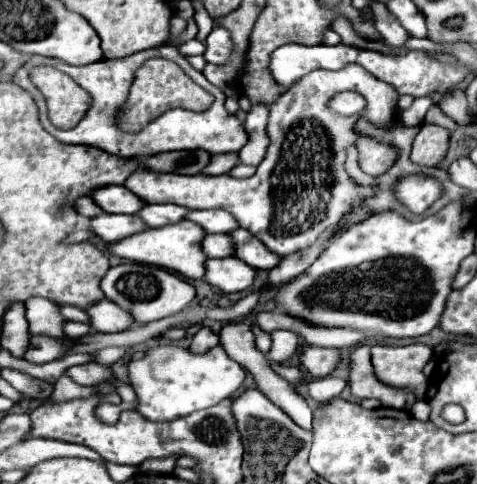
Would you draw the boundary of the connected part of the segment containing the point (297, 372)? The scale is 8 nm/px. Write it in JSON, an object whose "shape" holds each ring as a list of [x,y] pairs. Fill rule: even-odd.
{"shape":[[[271,363],[271,366],[276,373],[280,374],[280,376],[293,385],[298,381],[303,380],[303,372],[298,367],[276,365],[274,363]]]}

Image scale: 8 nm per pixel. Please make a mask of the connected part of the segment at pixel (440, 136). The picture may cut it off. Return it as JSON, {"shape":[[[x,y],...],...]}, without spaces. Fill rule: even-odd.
{"shape":[[[423,123],[412,144],[412,162],[438,166],[450,148],[450,132],[442,126]]]}

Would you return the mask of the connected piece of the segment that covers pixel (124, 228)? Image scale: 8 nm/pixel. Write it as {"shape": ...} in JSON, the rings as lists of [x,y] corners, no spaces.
{"shape":[[[100,214],[88,220],[88,230],[100,236],[104,242],[116,242],[136,232],[146,230],[144,222],[138,216],[122,216],[122,214]]]}

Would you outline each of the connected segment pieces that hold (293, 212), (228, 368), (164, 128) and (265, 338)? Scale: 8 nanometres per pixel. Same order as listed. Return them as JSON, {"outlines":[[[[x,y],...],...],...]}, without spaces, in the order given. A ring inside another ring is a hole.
{"outlines":[[[[348,64],[338,72],[330,72],[330,70],[312,70],[306,76],[302,76],[298,82],[294,82],[284,94],[280,94],[280,98],[276,102],[270,104],[270,118],[268,118],[268,138],[270,144],[266,148],[266,156],[260,162],[258,170],[254,176],[244,178],[244,180],[236,180],[228,174],[220,174],[220,176],[204,176],[204,174],[196,174],[196,176],[180,176],[180,174],[156,174],[156,172],[144,172],[144,166],[140,166],[126,182],[124,186],[134,192],[140,200],[144,200],[146,204],[178,204],[190,210],[206,210],[206,208],[224,208],[226,212],[230,212],[240,228],[246,228],[248,232],[252,232],[254,236],[258,236],[258,240],[274,254],[278,256],[288,256],[292,252],[304,250],[308,246],[314,244],[314,240],[328,228],[332,228],[352,206],[354,200],[364,200],[368,196],[374,196],[376,190],[374,188],[362,188],[356,186],[356,182],[352,182],[352,178],[346,176],[344,170],[344,158],[346,158],[346,146],[350,144],[348,132],[350,132],[350,124],[354,124],[358,120],[358,116],[336,116],[332,112],[328,112],[328,100],[336,94],[336,92],[344,92],[344,90],[356,90],[358,94],[362,94],[366,98],[366,110],[364,116],[382,126],[382,124],[390,124],[396,118],[396,102],[398,102],[398,94],[394,92],[394,88],[382,80],[376,80],[372,74],[364,72],[364,68],[360,64]]],[[[176,344],[154,346],[148,348],[140,360],[128,364],[128,378],[138,398],[136,412],[150,422],[172,422],[196,410],[210,408],[230,398],[242,386],[244,376],[244,368],[234,362],[222,346],[202,354]]],[[[160,46],[160,48],[150,48],[150,50],[142,50],[138,54],[132,54],[128,58],[120,58],[120,60],[100,60],[88,66],[68,66],[60,60],[52,60],[52,58],[42,58],[42,56],[30,56],[28,64],[24,64],[24,68],[20,68],[20,72],[14,76],[14,82],[20,84],[24,90],[28,90],[34,100],[36,106],[40,110],[40,122],[44,126],[46,132],[50,132],[56,140],[60,142],[68,142],[68,144],[90,144],[96,146],[108,154],[116,154],[116,156],[150,156],[150,154],[158,154],[158,152],[168,152],[168,150],[206,150],[208,154],[230,154],[230,152],[238,152],[246,140],[248,140],[248,132],[244,128],[244,124],[230,112],[226,112],[224,108],[224,92],[218,90],[214,84],[210,84],[202,72],[194,70],[188,60],[172,46]],[[148,58],[168,58],[172,62],[176,62],[186,76],[190,76],[198,86],[202,86],[206,92],[210,92],[214,96],[214,104],[206,110],[206,112],[190,112],[190,110],[168,110],[162,116],[158,116],[156,120],[152,120],[142,132],[138,134],[124,134],[120,128],[114,126],[114,108],[120,106],[124,102],[124,94],[128,94],[130,88],[130,72],[136,72]],[[36,66],[54,66],[62,72],[66,72],[76,84],[80,84],[86,92],[90,92],[92,96],[92,106],[86,112],[86,116],[80,120],[80,124],[74,130],[58,130],[52,126],[52,122],[48,120],[48,110],[46,110],[46,100],[40,94],[40,90],[32,84],[28,68],[36,68]]],[[[252,322],[252,332],[254,332],[254,338],[256,338],[256,346],[258,346],[264,354],[268,354],[268,348],[270,348],[270,334],[264,332],[256,322]]]]}

